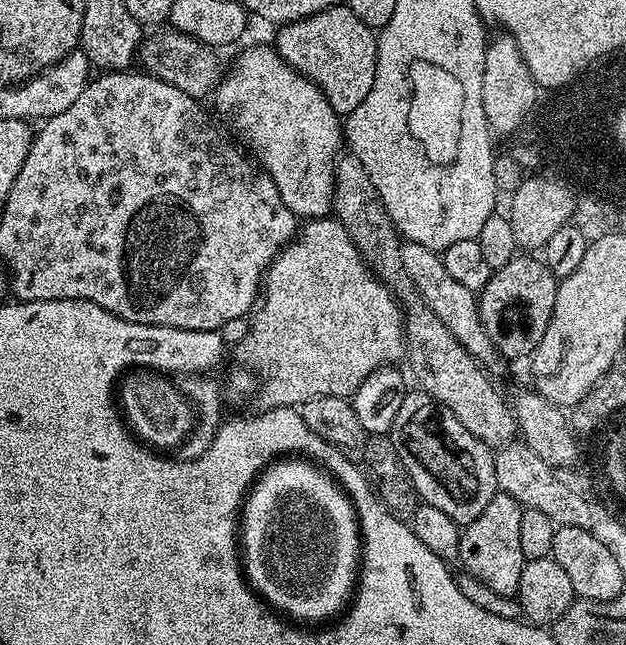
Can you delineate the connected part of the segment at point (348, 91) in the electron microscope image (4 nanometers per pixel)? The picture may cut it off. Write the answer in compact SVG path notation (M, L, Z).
M339 2L322 10L320 13L310 14L298 21L279 25L274 41L274 47L280 57L294 70L307 76L309 80L319 86L322 94L326 94L326 102L341 118L347 118L354 109L362 103L362 98L370 94L370 86L374 86L374 70L376 69L377 33L354 10L348 8L347 3Z

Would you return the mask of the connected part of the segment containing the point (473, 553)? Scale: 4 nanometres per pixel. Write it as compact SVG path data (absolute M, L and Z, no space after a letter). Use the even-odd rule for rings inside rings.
M497 491L496 496L470 522L460 533L460 559L463 571L474 574L478 582L490 586L490 590L498 594L515 596L518 590L518 581L522 579L522 570L524 569L524 555L522 554L522 545L520 527L522 523L522 514L524 509L520 507L518 501L507 496L505 492Z

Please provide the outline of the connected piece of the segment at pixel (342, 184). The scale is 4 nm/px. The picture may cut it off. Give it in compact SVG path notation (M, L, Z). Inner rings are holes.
M350 150L336 157L332 212L378 279L389 286L396 286L399 280L405 279L404 263L400 253L402 237L397 232L378 190L374 190L374 182L370 182L366 166L362 166L362 162L358 162L358 158Z

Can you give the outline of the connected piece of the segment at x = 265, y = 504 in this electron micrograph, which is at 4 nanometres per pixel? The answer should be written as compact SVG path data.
M284 458L263 469L242 509L242 571L249 585L277 613L296 622L331 621L337 615L335 612L340 607L343 609L353 595L361 560L362 541L356 509L348 493L327 471L300 458Z

